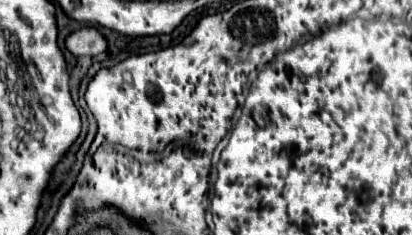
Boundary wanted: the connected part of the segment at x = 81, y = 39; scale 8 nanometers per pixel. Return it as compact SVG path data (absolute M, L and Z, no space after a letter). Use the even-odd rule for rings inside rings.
M98 29L74 31L66 37L64 43L66 43L66 49L76 57L80 57L80 55L98 55L98 53L106 51L106 41L98 33Z

